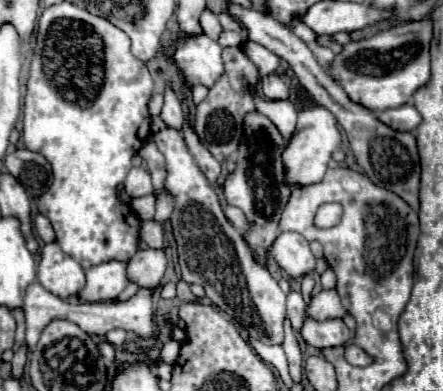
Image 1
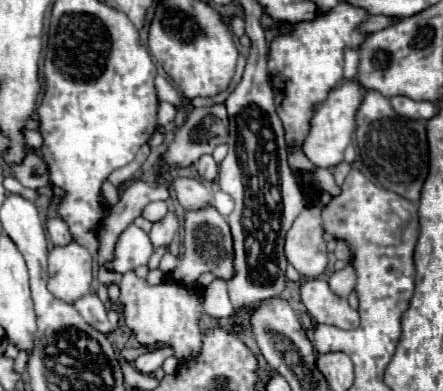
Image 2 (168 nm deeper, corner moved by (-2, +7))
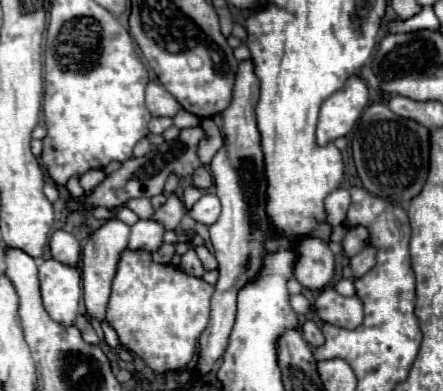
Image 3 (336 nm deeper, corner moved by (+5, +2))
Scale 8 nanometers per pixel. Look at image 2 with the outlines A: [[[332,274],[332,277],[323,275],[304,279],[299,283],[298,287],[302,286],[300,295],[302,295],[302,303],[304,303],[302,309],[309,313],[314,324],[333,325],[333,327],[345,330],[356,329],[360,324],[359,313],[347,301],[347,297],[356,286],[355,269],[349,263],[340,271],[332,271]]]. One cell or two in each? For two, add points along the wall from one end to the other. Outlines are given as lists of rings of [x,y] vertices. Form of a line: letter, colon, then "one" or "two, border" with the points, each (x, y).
A: two, border (327, 277), (328, 286), (336, 294), (346, 298)

